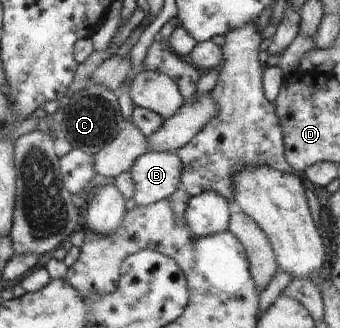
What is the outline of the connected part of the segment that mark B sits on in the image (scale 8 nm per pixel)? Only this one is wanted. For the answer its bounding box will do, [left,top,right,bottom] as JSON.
[131,150,181,207]

